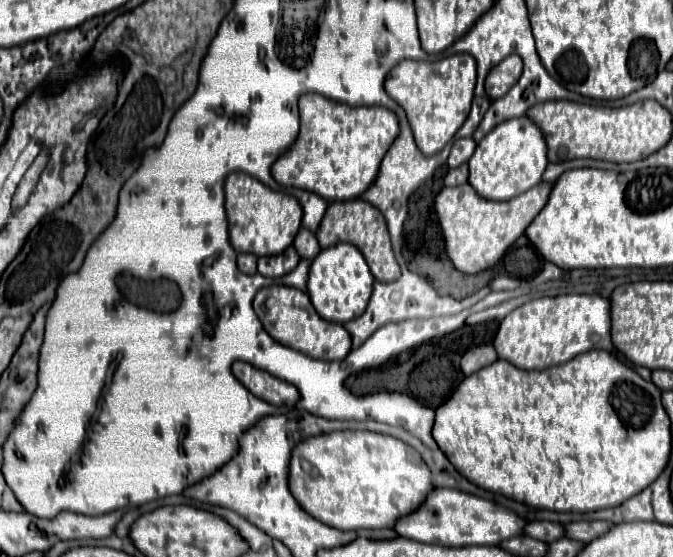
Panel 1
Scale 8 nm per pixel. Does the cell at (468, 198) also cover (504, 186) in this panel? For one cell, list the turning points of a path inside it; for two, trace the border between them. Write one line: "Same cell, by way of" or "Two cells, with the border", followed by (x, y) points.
Two cells, with the border (468, 183), (475, 188), (479, 196), (487, 200), (507, 201), (515, 196), (519, 196), (519, 194), (524, 194), (542, 181)

